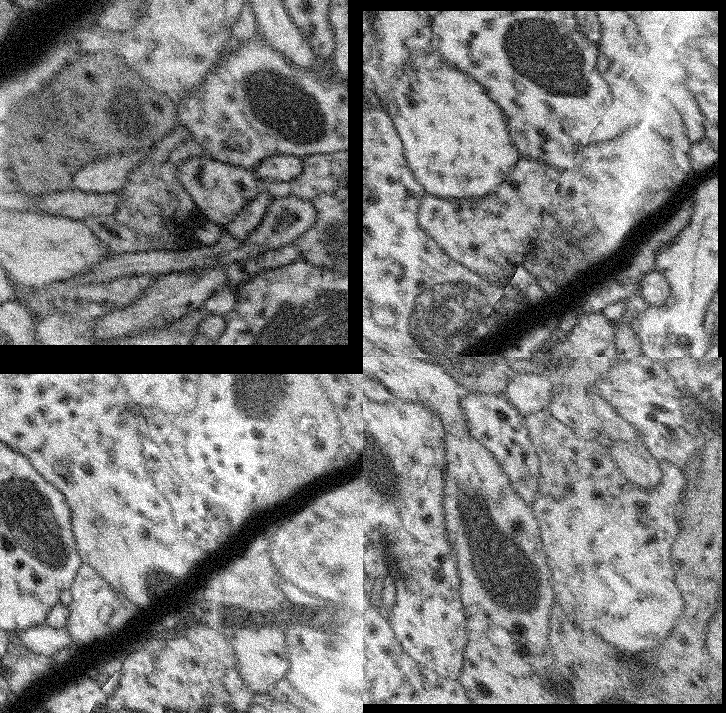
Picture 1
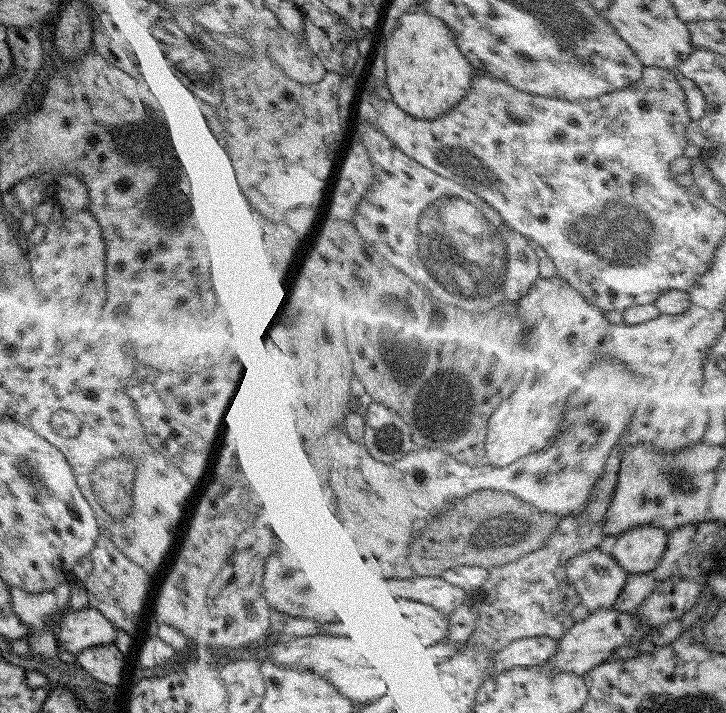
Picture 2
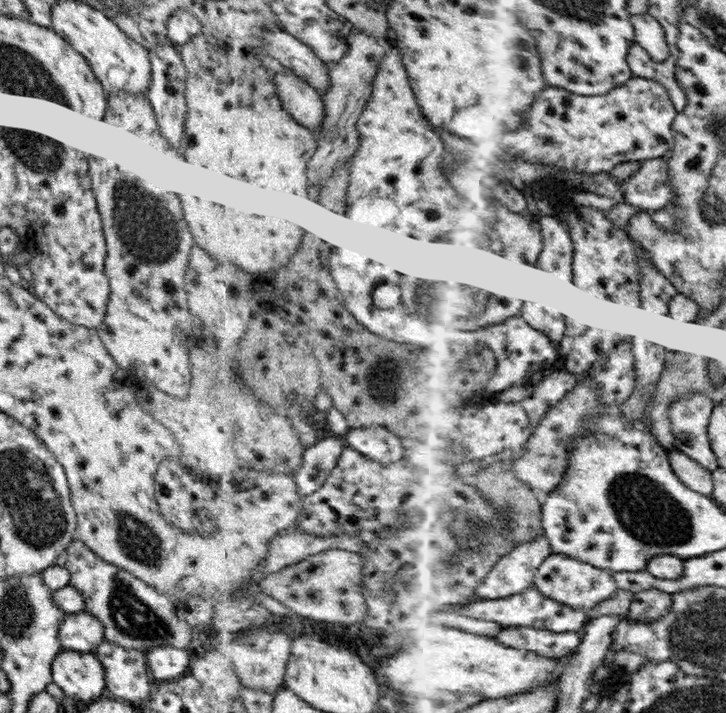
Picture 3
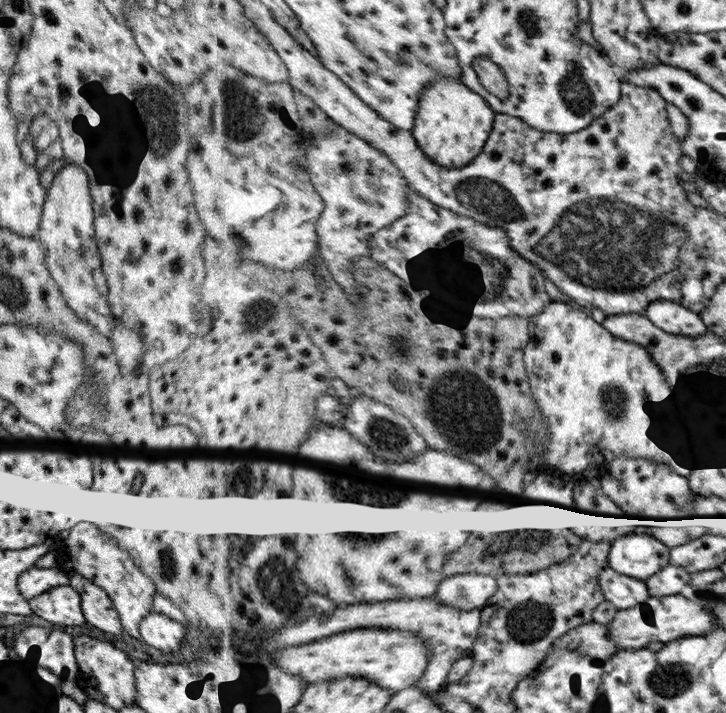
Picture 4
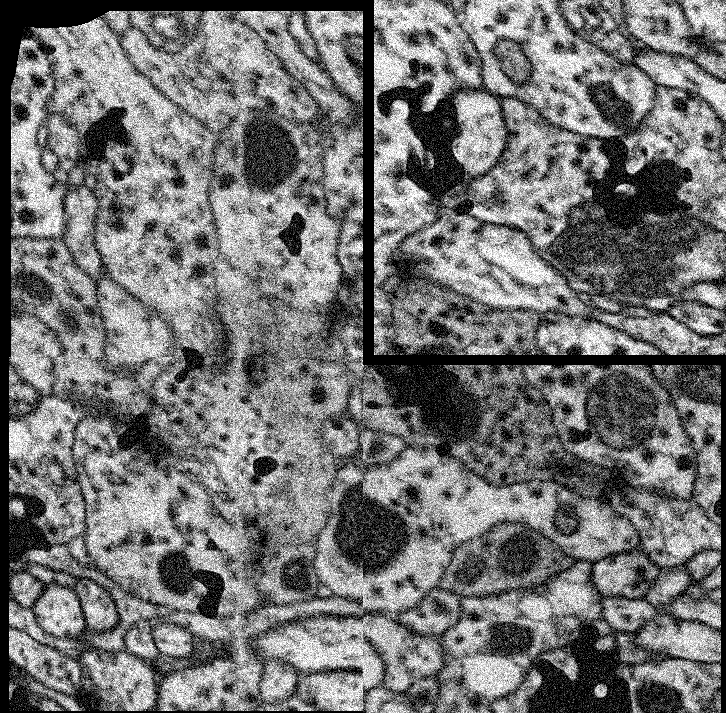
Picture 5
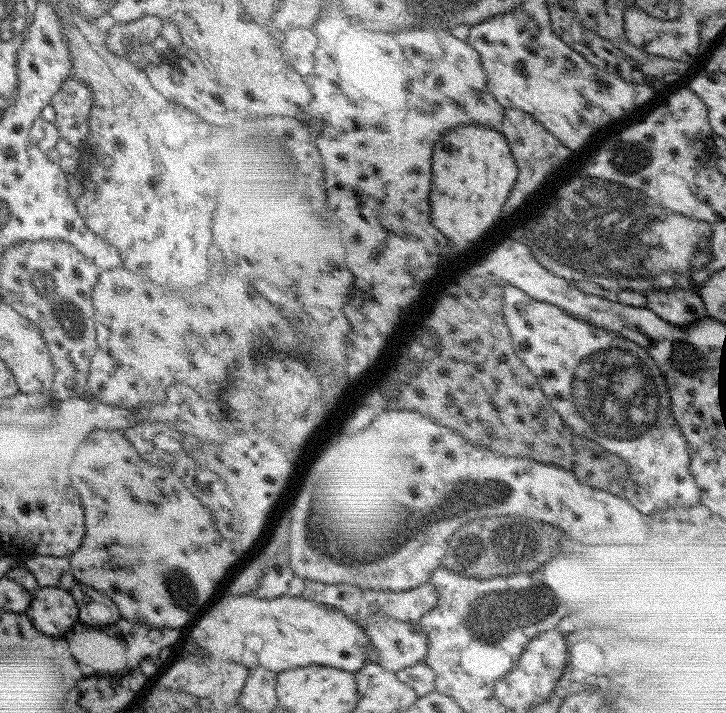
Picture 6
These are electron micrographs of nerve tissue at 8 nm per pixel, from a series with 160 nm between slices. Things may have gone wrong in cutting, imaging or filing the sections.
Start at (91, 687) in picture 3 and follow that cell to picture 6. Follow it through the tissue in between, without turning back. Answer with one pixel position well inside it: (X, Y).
(52, 610)

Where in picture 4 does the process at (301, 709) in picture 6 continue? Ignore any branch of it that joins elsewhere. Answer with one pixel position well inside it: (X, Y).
(341, 703)

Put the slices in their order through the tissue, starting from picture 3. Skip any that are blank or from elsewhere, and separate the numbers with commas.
3, 1, 2, 4, 5, 6

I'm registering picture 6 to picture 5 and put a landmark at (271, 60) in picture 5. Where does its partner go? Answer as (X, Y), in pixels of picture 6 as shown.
(268, 56)

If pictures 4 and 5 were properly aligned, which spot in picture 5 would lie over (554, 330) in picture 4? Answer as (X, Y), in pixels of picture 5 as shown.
(568, 329)

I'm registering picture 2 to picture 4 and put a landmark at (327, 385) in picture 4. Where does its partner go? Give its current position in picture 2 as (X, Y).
(350, 396)

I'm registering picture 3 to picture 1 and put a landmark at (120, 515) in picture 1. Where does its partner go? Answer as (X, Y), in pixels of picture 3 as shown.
(113, 483)

